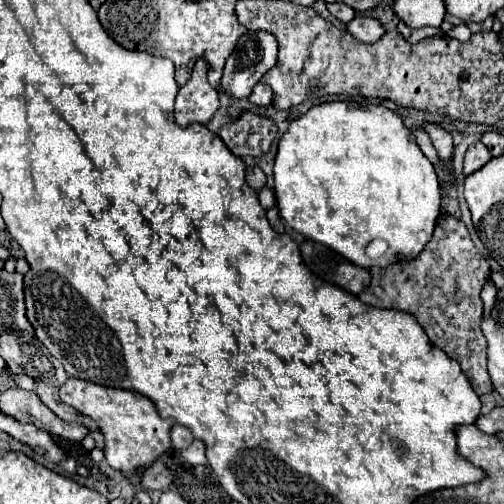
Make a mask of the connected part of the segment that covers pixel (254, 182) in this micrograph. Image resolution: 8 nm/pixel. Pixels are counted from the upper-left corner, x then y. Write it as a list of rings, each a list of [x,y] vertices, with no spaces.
[[[248,168],[246,170],[246,182],[250,184],[252,190],[260,192],[266,186],[266,176],[264,176],[264,172],[260,168]]]

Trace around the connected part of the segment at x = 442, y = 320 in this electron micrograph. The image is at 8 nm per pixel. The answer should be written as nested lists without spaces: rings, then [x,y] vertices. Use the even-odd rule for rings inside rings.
[[[442,212],[430,242],[412,260],[392,262],[388,268],[372,268],[370,286],[358,294],[364,304],[394,308],[412,314],[440,350],[454,358],[478,396],[492,392],[486,370],[486,338],[482,334],[480,292],[490,278],[490,266],[476,250],[462,220]]]

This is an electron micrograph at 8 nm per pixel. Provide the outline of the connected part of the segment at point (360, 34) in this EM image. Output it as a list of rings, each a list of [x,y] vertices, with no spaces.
[[[356,16],[352,22],[348,22],[348,32],[364,42],[364,44],[374,44],[376,40],[380,40],[380,36],[384,36],[384,26],[370,16]]]

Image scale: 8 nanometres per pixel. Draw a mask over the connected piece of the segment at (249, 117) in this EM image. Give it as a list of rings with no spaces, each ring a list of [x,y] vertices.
[[[246,112],[240,120],[220,128],[218,136],[236,156],[260,156],[270,150],[270,144],[276,136],[276,126],[264,116]]]

